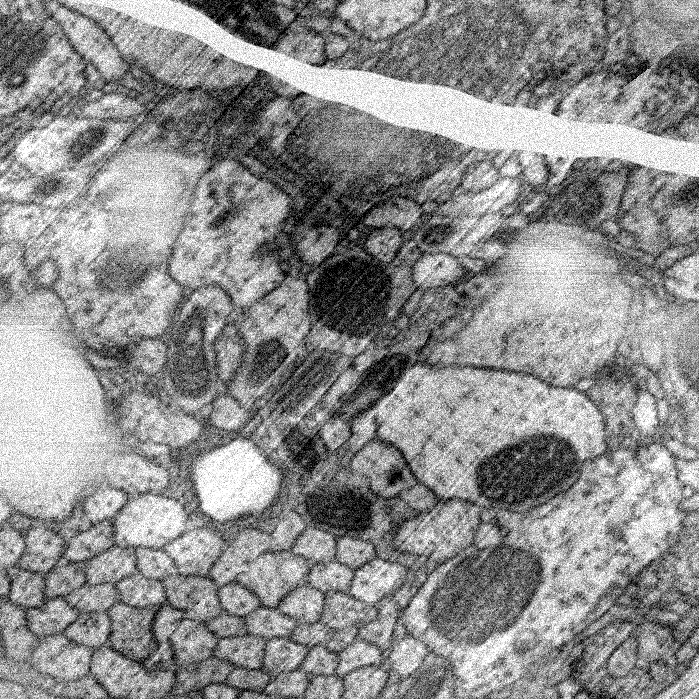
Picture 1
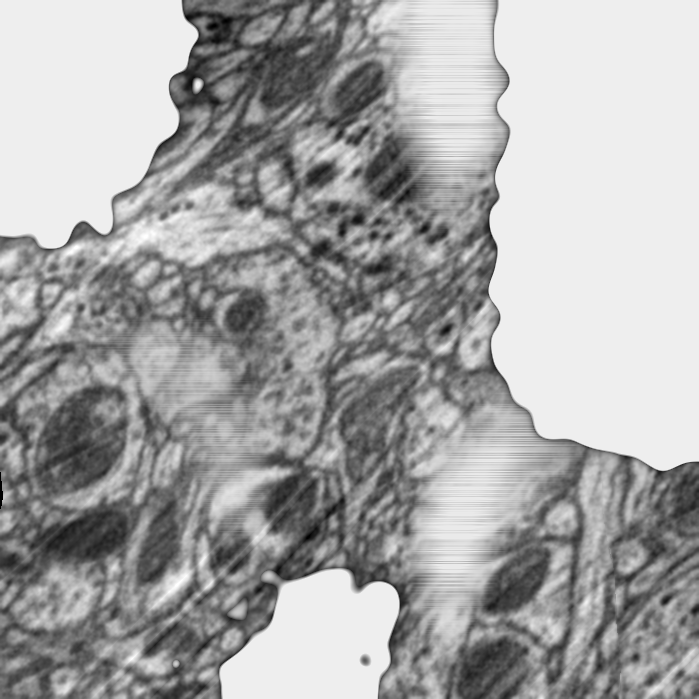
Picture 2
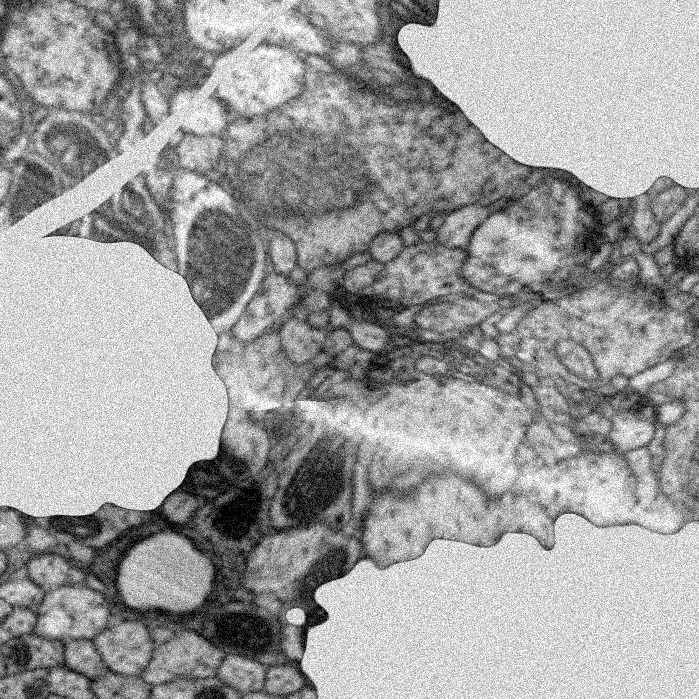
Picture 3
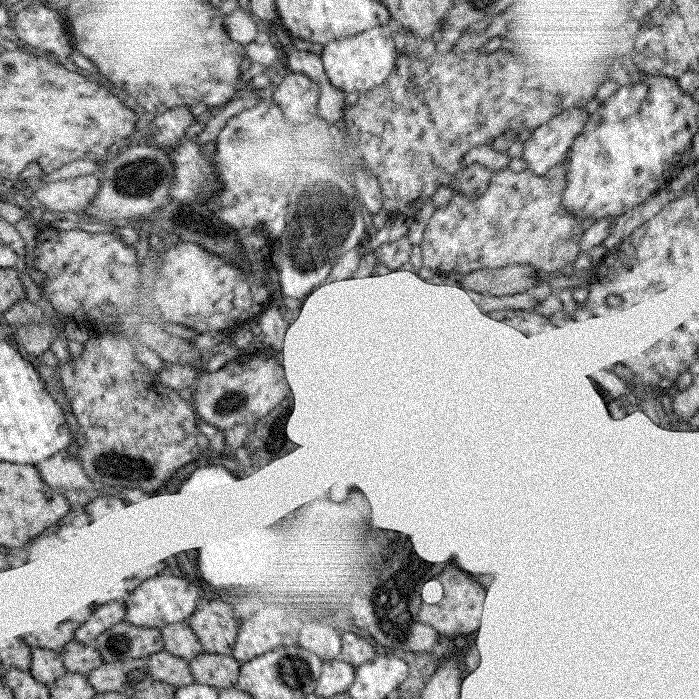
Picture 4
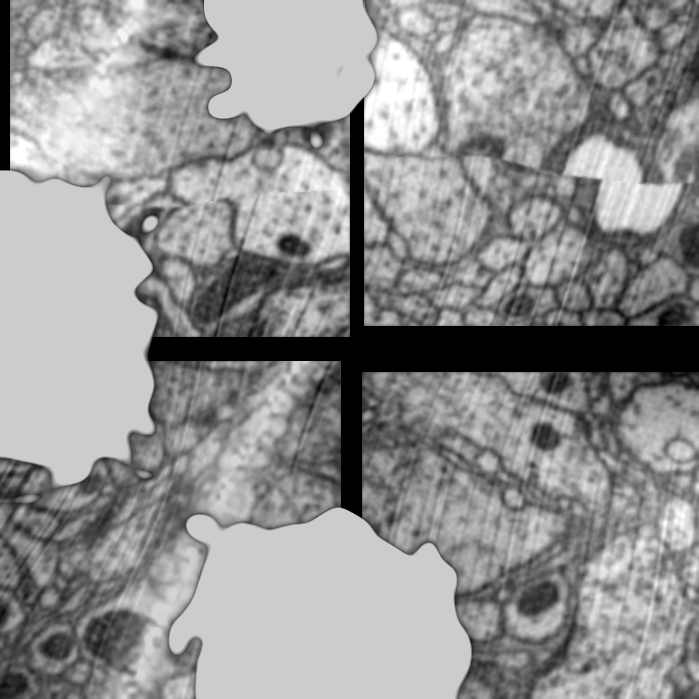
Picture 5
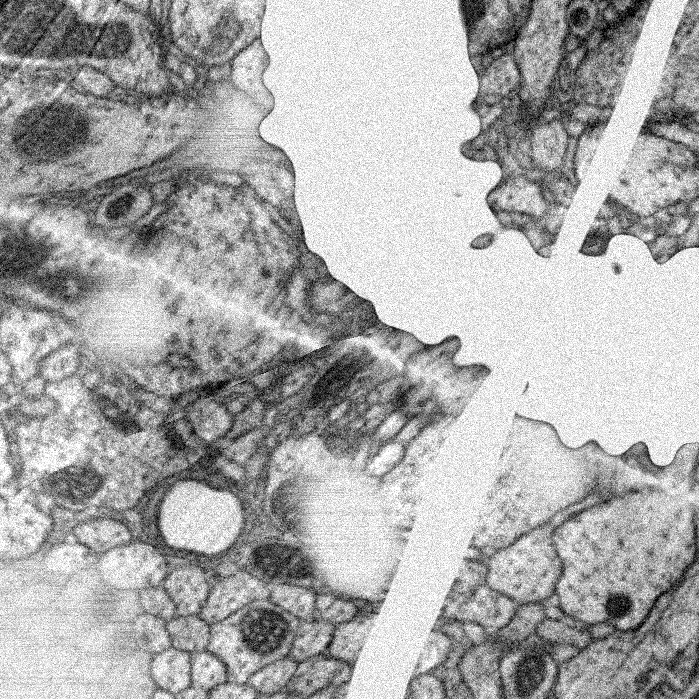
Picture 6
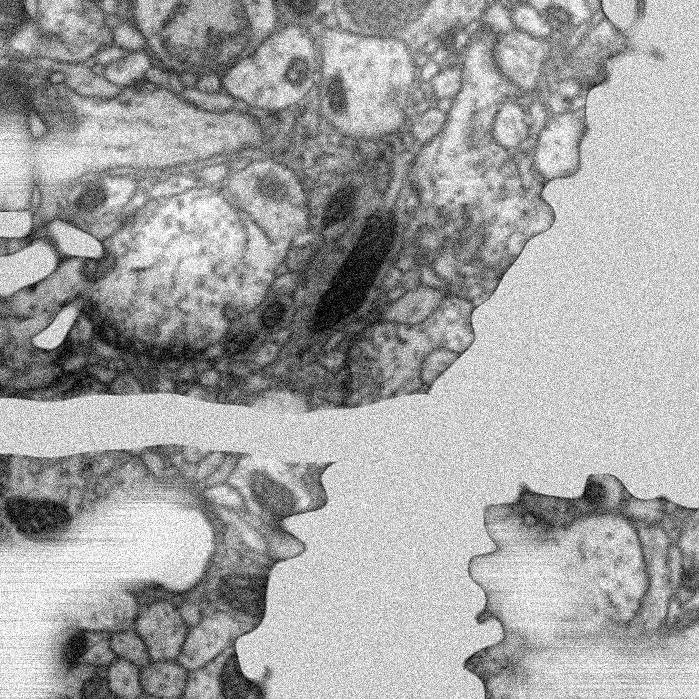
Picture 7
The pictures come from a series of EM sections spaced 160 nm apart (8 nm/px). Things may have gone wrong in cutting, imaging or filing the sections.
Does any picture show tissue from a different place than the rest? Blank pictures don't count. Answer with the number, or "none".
2

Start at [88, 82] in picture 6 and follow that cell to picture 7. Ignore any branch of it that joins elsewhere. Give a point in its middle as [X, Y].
[81, 78]

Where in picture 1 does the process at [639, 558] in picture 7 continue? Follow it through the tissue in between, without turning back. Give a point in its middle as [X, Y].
[502, 439]

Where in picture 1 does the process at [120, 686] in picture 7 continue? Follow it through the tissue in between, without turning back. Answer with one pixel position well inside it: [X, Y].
[139, 592]

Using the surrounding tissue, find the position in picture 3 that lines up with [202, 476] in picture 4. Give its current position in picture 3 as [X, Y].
[142, 536]

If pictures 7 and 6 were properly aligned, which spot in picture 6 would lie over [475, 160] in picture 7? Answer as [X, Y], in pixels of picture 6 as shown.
[529, 180]

